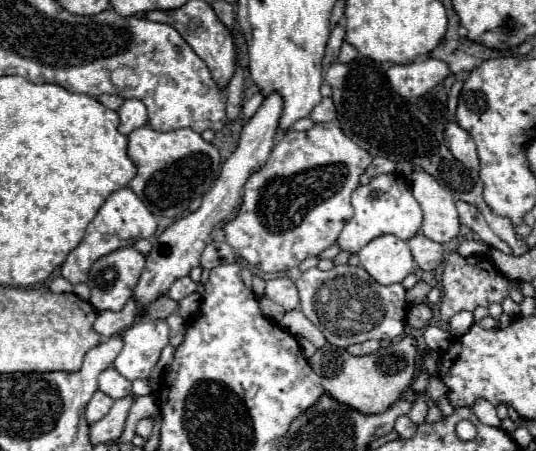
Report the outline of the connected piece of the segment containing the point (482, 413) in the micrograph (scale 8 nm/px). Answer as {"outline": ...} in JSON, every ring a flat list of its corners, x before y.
{"outline":[[476,399,474,405,472,405,472,409,474,409,476,417,478,417,484,425,500,427,502,419,496,415,496,407,494,407,490,401,486,401,486,399]]}

